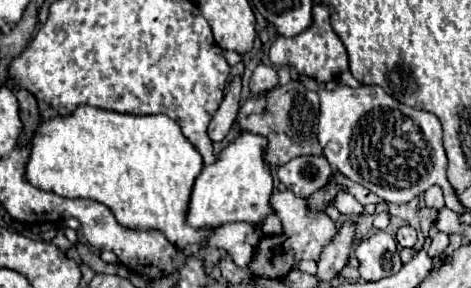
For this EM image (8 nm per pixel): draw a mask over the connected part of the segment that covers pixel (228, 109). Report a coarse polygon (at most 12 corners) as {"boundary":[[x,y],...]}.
{"boundary":[[234,76],[208,126],[212,142],[224,140],[240,106],[242,76]]}

